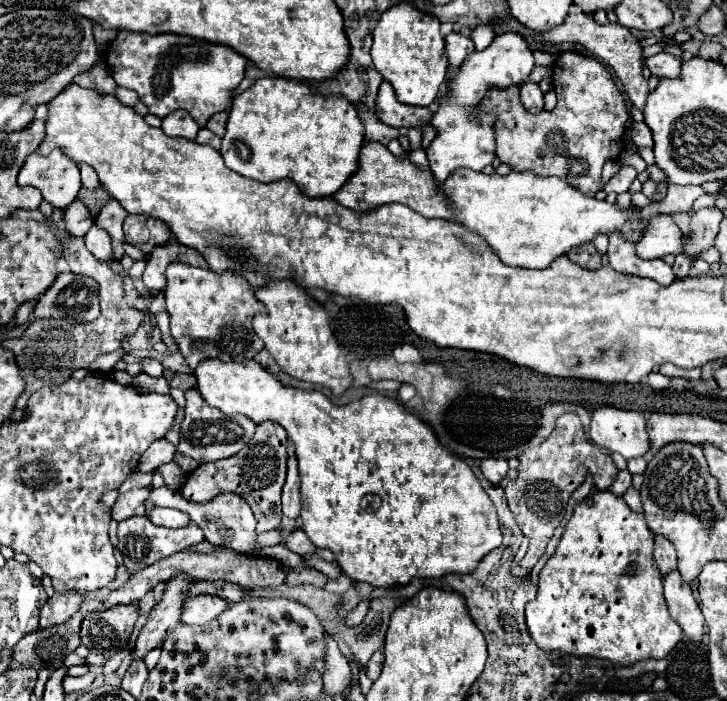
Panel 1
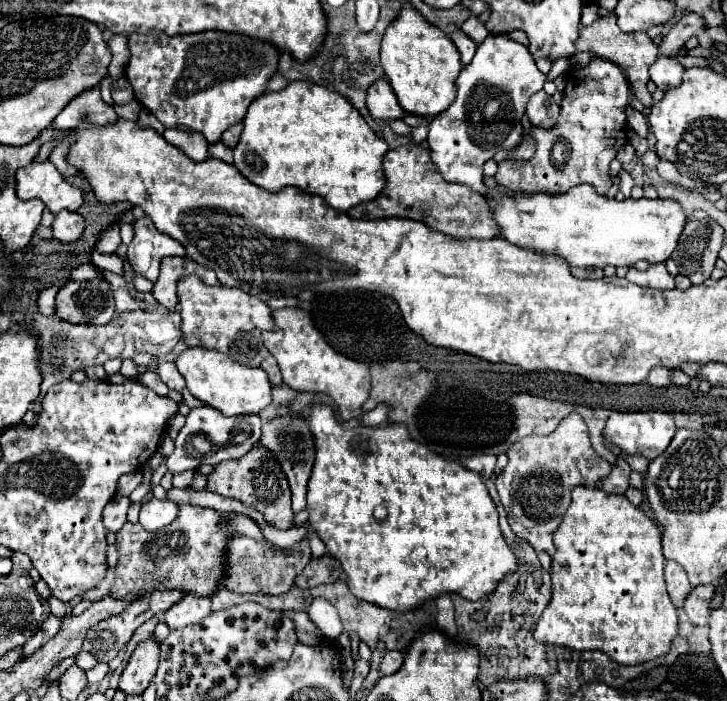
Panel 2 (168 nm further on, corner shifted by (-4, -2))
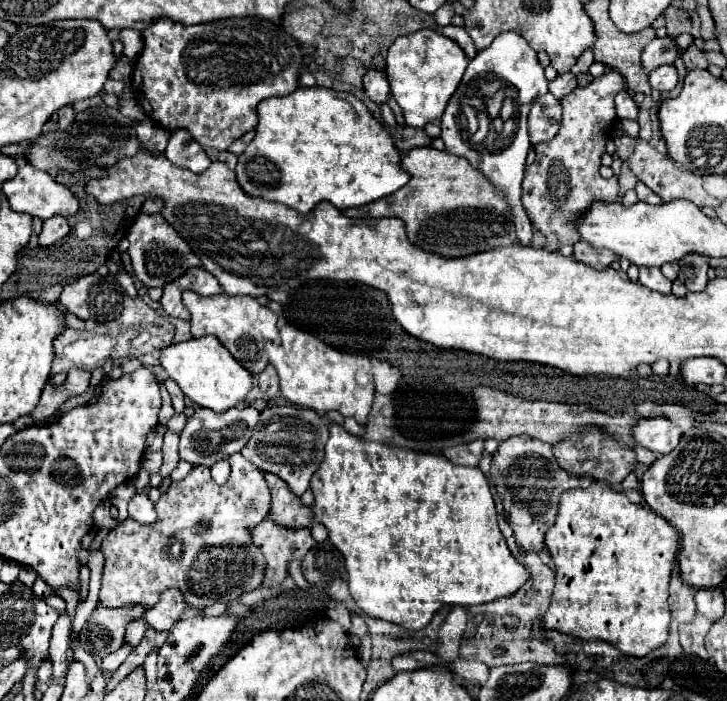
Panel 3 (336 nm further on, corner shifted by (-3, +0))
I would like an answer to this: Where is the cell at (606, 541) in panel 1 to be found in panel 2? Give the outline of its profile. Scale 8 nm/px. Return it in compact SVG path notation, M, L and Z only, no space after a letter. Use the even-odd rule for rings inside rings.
M578 486L572 490L572 504L568 512L564 514L564 520L560 528L554 532L554 544L556 544L556 554L552 556L552 600L544 608L536 630L534 638L544 644L554 644L554 646L566 646L572 650L600 650L608 654L612 660L628 666L644 664L648 660L654 660L658 656L668 654L672 640L678 636L678 612L672 606L672 600L668 598L666 584L664 584L664 556L662 556L662 544L660 544L660 528L656 526L654 520L650 520L638 506L632 506L630 500L624 494L604 494L602 490L594 488L584 488Z

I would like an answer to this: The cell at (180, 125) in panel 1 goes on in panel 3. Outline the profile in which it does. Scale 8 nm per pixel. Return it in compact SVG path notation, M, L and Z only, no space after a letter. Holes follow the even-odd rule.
M175 130L169 138L169 146L165 150L165 158L181 168L187 168L195 174L205 172L211 164L211 160L207 158L205 150L201 148L199 142L195 142L189 132L185 130Z

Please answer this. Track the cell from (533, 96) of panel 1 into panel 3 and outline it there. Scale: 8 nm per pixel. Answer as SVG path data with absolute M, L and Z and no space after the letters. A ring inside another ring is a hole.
M547 92L545 96L539 96L529 112L529 138L531 144L537 146L541 142L547 142L555 138L561 126L561 106L559 100Z

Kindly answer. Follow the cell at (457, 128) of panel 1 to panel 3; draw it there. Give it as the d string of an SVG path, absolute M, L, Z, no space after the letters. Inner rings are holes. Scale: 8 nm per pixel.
M503 32L493 40L489 48L479 52L467 66L467 72L451 96L441 120L441 138L445 150L455 156L463 156L473 168L479 168L491 184L501 188L507 202L513 206L513 218L517 228L517 240L521 246L529 246L533 240L533 228L529 216L521 204L521 180L525 174L525 158L531 148L527 134L527 114L537 96L547 94L547 78L543 66L537 60L537 52L515 32ZM503 92L503 106L499 118L485 114L483 96Z

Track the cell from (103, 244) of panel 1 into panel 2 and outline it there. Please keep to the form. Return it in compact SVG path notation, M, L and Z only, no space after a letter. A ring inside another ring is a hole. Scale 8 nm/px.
M112 224L112 226L108 226L102 232L100 242L96 244L96 252L100 252L100 254L114 254L118 246L120 246L120 226Z

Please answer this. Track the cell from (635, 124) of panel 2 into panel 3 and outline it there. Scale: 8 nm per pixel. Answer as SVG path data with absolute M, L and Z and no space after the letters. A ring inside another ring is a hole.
M621 90L617 96L615 96L615 112L617 112L617 118L631 118L631 120L637 120L637 104L633 102L633 98L627 94L627 90Z

